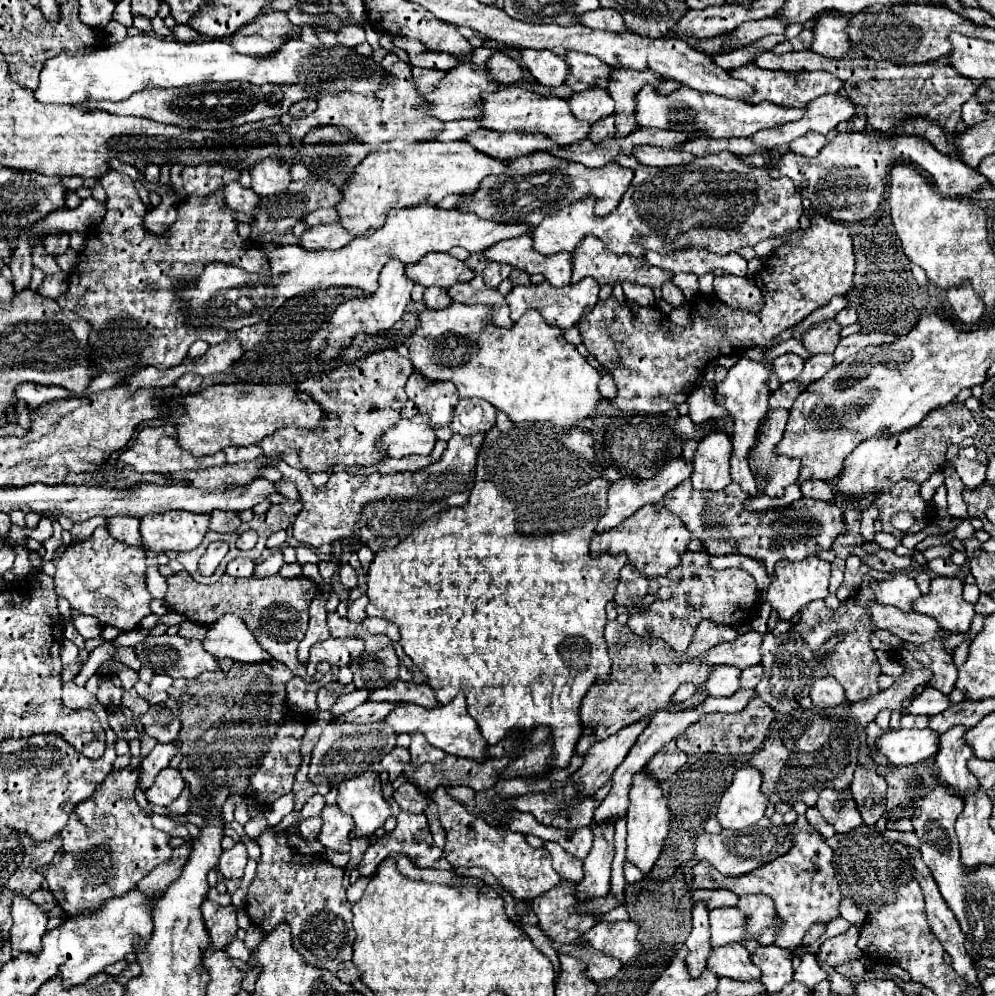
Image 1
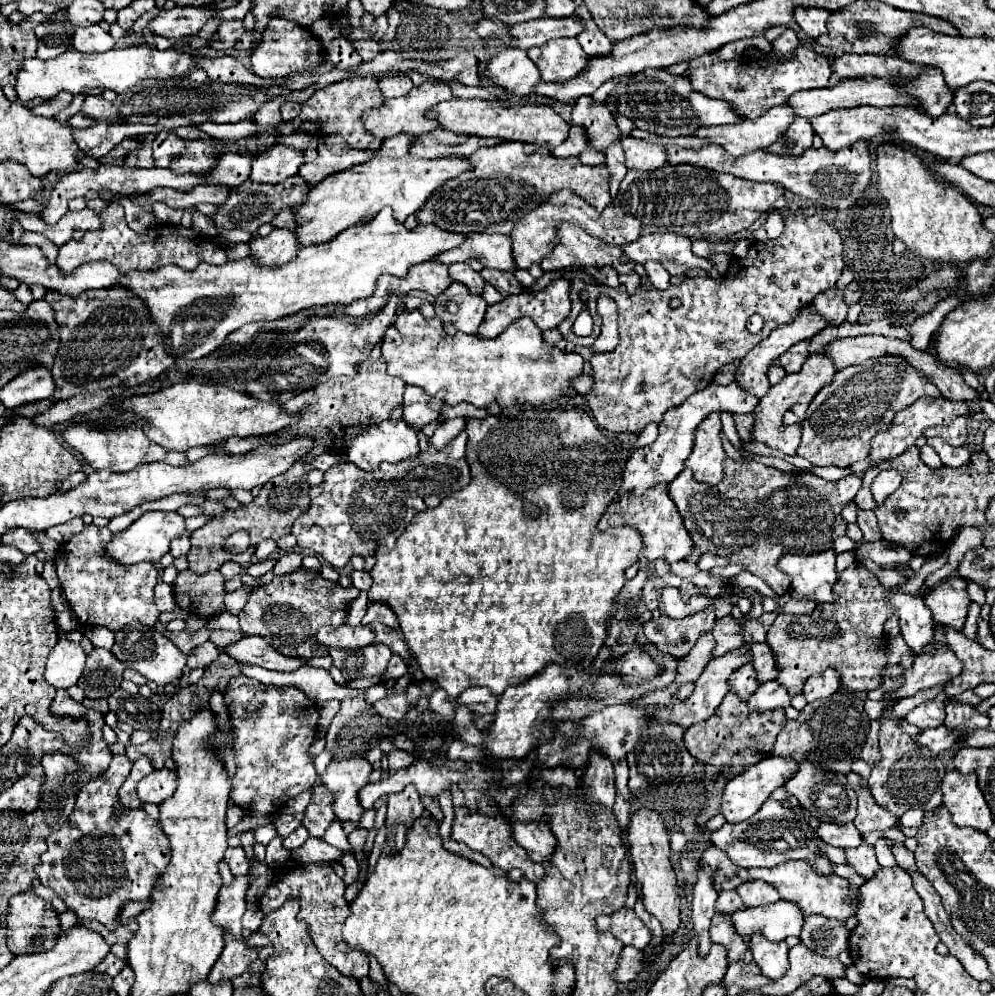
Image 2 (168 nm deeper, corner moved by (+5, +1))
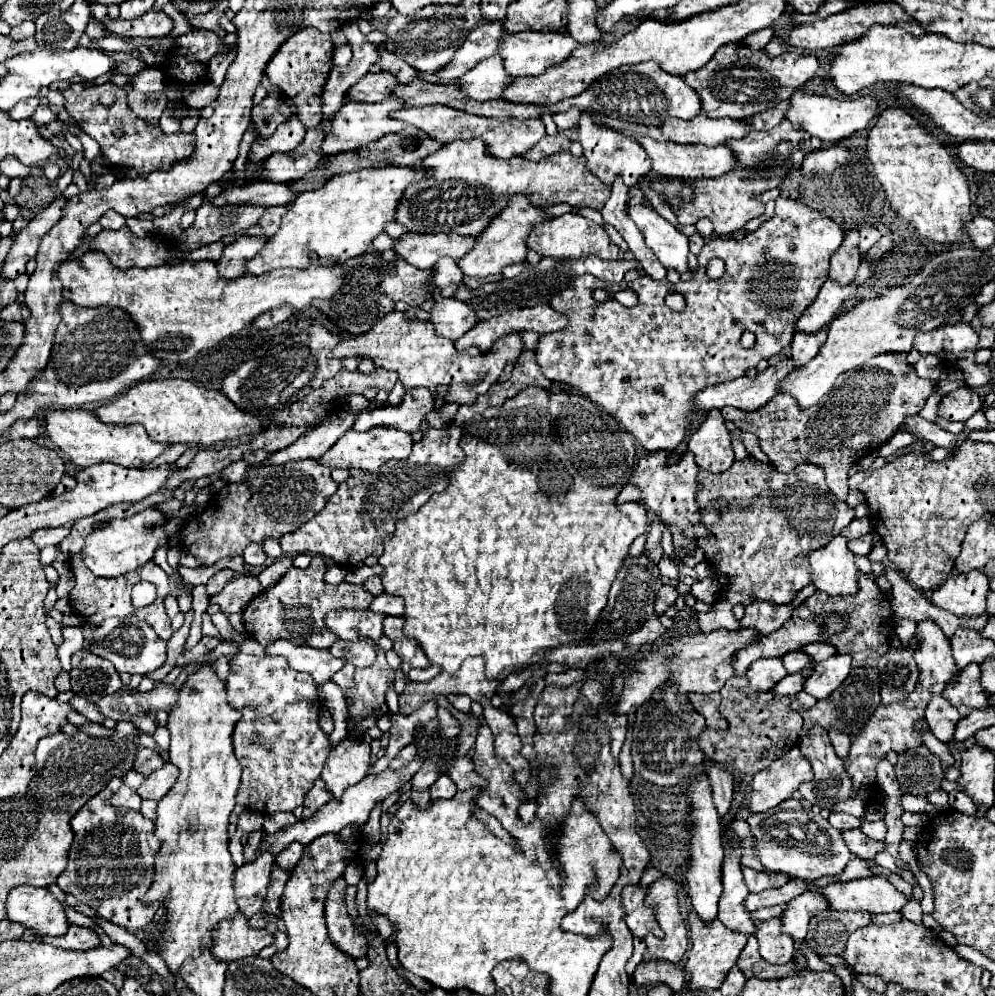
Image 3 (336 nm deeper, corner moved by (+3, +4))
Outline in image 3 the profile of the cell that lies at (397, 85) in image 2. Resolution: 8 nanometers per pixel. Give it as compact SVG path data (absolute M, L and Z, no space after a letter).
M385 71L367 73L363 79L359 79L351 87L351 97L355 101L379 103L379 101L385 101L387 97L391 97L397 85L399 85L399 81L395 81L391 77L391 73L385 73Z

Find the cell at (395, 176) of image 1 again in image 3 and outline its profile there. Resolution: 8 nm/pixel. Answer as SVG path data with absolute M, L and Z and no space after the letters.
M399 165L369 167L369 169L333 175L331 179L327 179L323 183L323 187L305 191L299 195L299 199L295 199L295 203L289 207L287 215L283 217L279 231L267 241L263 251L259 255L255 255L255 259L251 259L251 263L247 265L247 273L259 275L259 273L265 273L265 271L271 271L277 267L293 267L293 269L307 267L307 259L309 259L311 251L315 251L325 261L339 261L339 259L347 261L351 257L365 253L369 249L369 243L379 233L385 231L385 225L395 221L395 213L397 213L397 207L399 207L399 201L401 201L405 189L409 185L415 185L415 183L427 179L429 175L431 175L431 171L417 169L417 167L399 167Z

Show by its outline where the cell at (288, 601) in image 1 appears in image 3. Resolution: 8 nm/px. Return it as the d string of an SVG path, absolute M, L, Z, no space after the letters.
M315 555L307 569L291 567L277 585L261 591L243 611L245 631L257 639L261 645L267 645L275 639L287 639L295 645L309 645L315 649L329 649L337 637L327 631L323 619L333 609L369 609L373 595L363 589L363 585L341 583L329 585L323 579L327 563L323 557Z

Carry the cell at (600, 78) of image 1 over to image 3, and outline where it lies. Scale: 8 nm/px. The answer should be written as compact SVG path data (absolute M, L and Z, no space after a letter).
M521 31L515 35L505 37L505 41L499 47L499 55L503 57L509 75L521 75L521 77L537 77L541 73L545 73L549 67L555 67L563 61L569 59L571 51L577 47L579 43L565 31Z

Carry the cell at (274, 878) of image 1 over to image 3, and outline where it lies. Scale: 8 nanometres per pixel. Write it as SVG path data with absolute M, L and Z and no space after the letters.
M343 877L331 885L325 899L325 923L329 939L335 943L335 947L353 959L359 959L367 955L367 939L353 929L351 917L345 907L345 889L347 883Z

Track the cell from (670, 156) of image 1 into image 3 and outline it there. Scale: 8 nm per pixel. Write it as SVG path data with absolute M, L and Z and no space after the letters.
M585 109L581 111L581 119L579 119L579 141L583 145L583 155L587 159L587 165L591 167L591 171L595 171L595 175L599 175L599 179L605 179L605 183L613 183L613 179L617 175L623 177L625 185L635 185L637 179L645 173L651 171L651 159L647 155L647 151L633 139L633 137L625 137L623 133L605 127L601 121L603 113L593 111L593 109Z

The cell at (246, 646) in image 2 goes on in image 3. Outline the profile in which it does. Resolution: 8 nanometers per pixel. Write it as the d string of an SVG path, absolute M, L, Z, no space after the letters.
M283 639L271 641L265 647L265 653L271 657L275 657L275 655L285 657L291 669L311 673L315 683L319 683L319 685L329 681L331 675L343 667L343 659L333 657L329 651L313 649L313 647L299 647L299 645L287 643Z

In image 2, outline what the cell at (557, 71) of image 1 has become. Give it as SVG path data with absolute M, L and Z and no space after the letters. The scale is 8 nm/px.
M517 48L497 52L487 62L485 76L493 86L503 88L509 96L527 96L541 80L537 66L529 62L527 52Z

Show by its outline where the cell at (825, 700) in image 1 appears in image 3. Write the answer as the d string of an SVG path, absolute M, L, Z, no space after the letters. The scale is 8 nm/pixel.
M833 655L823 663L815 665L815 671L805 681L805 689L815 699L827 699L849 675L851 657L849 655Z

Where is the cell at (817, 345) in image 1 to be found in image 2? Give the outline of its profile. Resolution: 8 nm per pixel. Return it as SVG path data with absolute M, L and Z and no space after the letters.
M829 288L821 292L813 304L811 304L819 314L823 314L831 324L841 324L845 322L847 316L847 304L845 304L845 288Z

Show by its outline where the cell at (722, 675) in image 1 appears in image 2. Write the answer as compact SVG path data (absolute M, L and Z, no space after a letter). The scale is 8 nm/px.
M745 664L731 674L731 690L737 692L739 698L743 698L743 700L747 700L759 686L761 686L761 682L757 682L753 664Z

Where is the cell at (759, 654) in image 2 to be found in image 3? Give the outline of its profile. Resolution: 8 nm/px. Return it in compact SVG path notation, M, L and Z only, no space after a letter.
M789 651L789 653L781 655L781 661L783 661L783 667L787 669L787 673L797 673L797 671L801 671L811 659L809 659L805 653L801 653L801 651Z

